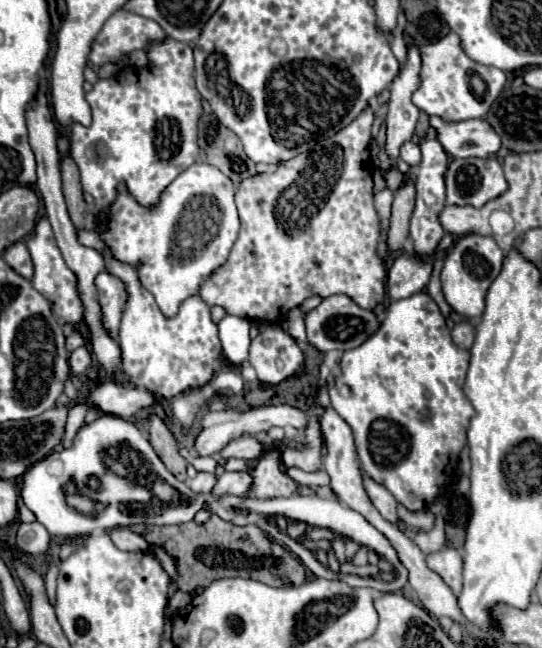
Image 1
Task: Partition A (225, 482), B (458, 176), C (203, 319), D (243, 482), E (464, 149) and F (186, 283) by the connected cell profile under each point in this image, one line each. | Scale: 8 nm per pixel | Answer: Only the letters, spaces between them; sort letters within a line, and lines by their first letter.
A D
B
C
E
F

